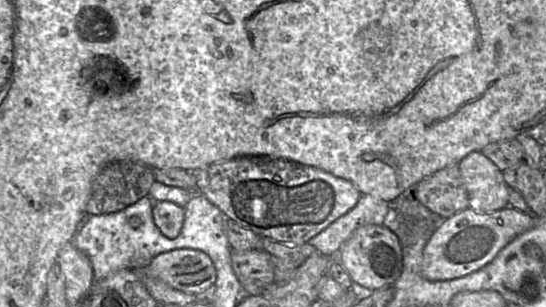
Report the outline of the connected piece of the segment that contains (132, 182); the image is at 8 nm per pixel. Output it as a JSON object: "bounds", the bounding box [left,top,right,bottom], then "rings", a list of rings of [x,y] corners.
{"bounds":[86,160,155,216],"rings":[[[123,160],[104,166],[92,183],[90,196],[86,205],[88,216],[120,211],[148,195],[155,181],[151,167],[140,162]]]}

